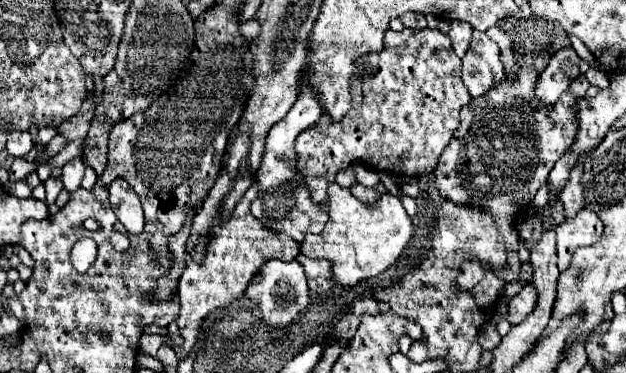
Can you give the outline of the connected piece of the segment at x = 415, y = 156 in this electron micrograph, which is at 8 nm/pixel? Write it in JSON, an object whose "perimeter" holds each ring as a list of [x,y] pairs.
{"perimeter":[[[404,28],[402,32],[392,32],[392,30],[388,30],[386,36],[384,36],[384,48],[382,48],[382,52],[370,54],[368,64],[362,68],[362,72],[360,72],[356,78],[352,78],[352,108],[350,108],[348,114],[342,118],[342,122],[332,124],[328,116],[322,116],[320,122],[316,122],[316,126],[304,130],[304,132],[300,134],[300,138],[296,140],[296,146],[294,146],[296,160],[298,160],[298,162],[296,162],[296,168],[298,168],[298,172],[304,176],[304,182],[306,182],[306,186],[308,186],[308,190],[310,190],[312,200],[314,200],[316,204],[322,204],[322,202],[326,200],[326,188],[328,188],[328,184],[334,182],[334,178],[336,178],[336,174],[338,174],[340,170],[344,170],[344,168],[348,168],[348,166],[352,166],[352,164],[364,164],[364,166],[368,166],[368,168],[372,168],[372,170],[378,170],[378,172],[400,174],[400,176],[410,176],[410,178],[420,178],[420,176],[430,174],[430,172],[434,170],[434,166],[438,164],[438,158],[440,158],[442,150],[446,148],[446,144],[450,142],[454,130],[456,130],[458,124],[460,124],[458,114],[460,114],[462,106],[468,106],[468,104],[470,104],[470,94],[468,94],[468,90],[466,90],[466,86],[462,84],[462,78],[460,78],[460,72],[462,72],[460,66],[462,66],[462,62],[460,62],[460,58],[454,54],[454,50],[452,50],[452,46],[450,46],[450,38],[448,38],[446,34],[442,34],[440,30],[430,30],[430,28],[424,28],[424,30],[410,30],[410,28]]]}

